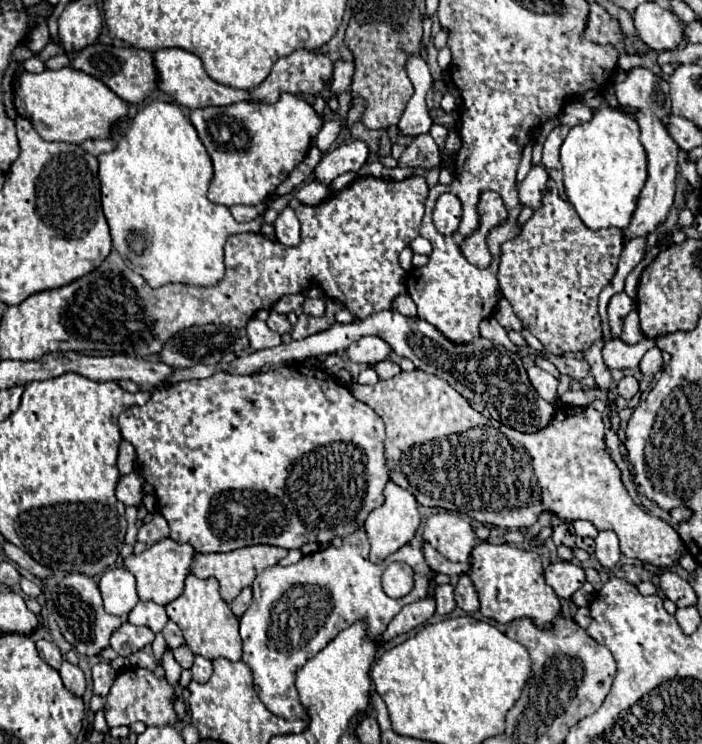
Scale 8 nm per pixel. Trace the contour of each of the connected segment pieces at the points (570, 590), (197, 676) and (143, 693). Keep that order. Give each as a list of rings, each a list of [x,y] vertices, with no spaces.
[[[557,561],[545,569],[545,581],[561,599],[569,599],[577,589],[583,587],[585,571],[573,561]]]
[[[197,655],[197,657],[195,657],[195,663],[193,663],[193,667],[191,667],[191,671],[193,671],[193,679],[195,679],[195,681],[205,683],[205,681],[211,677],[211,673],[213,673],[211,661],[205,659],[205,657],[201,657],[201,655]]]
[[[131,667],[115,679],[109,695],[105,697],[105,719],[109,727],[117,725],[131,725],[135,721],[141,721],[145,725],[173,725],[177,719],[175,713],[175,689],[167,683],[165,677],[157,677],[149,669]]]

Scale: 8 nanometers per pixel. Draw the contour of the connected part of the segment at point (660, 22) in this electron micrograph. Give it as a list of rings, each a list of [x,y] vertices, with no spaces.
[[[653,1],[639,5],[633,13],[633,21],[643,43],[657,53],[673,51],[683,41],[683,29],[677,17]]]

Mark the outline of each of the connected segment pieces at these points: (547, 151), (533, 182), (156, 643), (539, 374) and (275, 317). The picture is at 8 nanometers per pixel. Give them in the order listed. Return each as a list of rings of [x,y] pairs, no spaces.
[[[559,125],[559,127],[555,127],[555,129],[549,133],[549,137],[545,139],[545,145],[543,145],[543,161],[541,161],[541,163],[543,163],[547,169],[561,169],[559,149],[561,149],[567,133],[569,133],[569,127]]]
[[[543,165],[531,167],[527,177],[519,183],[519,201],[527,207],[539,209],[543,193],[545,193],[547,179],[549,179],[549,175],[547,175],[547,169]]]
[[[161,632],[155,634],[155,638],[151,645],[156,662],[161,664],[162,655],[167,648],[166,641]]]
[[[533,365],[527,369],[529,381],[535,387],[535,391],[551,405],[557,403],[557,379],[551,377],[547,371],[541,371],[541,367]]]
[[[271,311],[269,319],[267,319],[267,325],[269,325],[269,329],[273,329],[273,331],[275,331],[275,333],[279,333],[279,335],[283,335],[283,333],[291,331],[289,319],[287,319],[285,315],[279,315],[279,313],[275,313],[275,311]]]

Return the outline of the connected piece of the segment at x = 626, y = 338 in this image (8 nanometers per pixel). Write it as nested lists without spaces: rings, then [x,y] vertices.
[[[633,307],[631,313],[625,317],[621,341],[623,341],[623,343],[629,343],[629,345],[637,345],[643,337],[645,337],[645,335],[641,333],[641,327],[639,327],[639,315],[637,315],[637,309]]]

